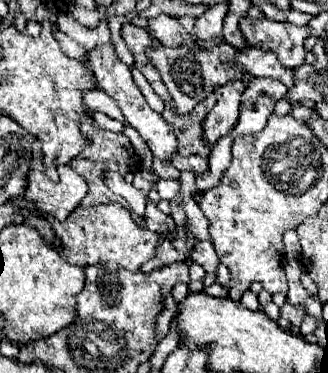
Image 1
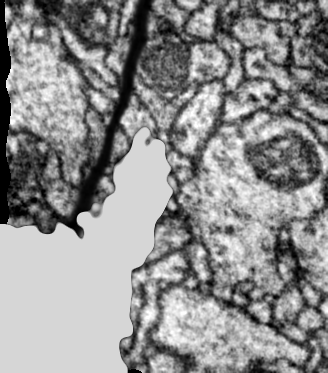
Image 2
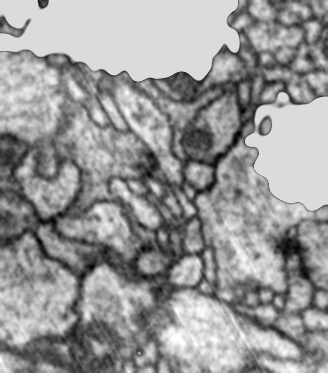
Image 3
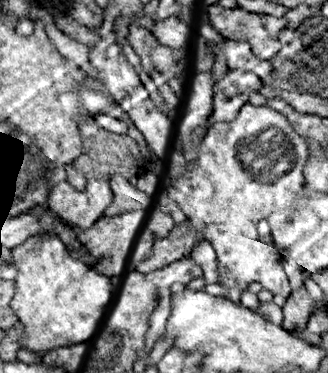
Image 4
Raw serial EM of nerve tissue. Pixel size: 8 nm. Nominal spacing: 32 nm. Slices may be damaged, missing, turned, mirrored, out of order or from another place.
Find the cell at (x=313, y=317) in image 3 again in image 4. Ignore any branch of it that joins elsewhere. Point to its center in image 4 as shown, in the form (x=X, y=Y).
(x=319, y=323)

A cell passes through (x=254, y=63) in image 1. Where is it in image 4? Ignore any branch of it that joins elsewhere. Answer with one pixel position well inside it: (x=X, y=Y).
(x=240, y=57)

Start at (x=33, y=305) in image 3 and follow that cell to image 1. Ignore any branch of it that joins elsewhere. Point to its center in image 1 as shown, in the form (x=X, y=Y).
(x=35, y=290)

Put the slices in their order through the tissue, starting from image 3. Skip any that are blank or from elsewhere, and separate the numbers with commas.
3, 2, 4, 1

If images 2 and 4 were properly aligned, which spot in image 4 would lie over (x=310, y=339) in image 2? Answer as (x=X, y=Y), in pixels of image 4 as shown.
(x=321, y=342)

